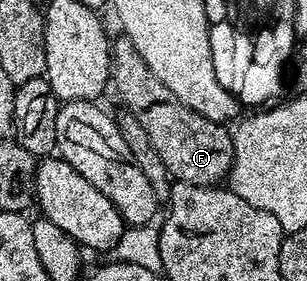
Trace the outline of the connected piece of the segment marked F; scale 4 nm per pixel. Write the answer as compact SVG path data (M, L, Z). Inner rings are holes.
M122 35L112 45L112 65L116 77L122 80L122 97L130 105L150 105L138 120L144 126L152 144L160 153L171 178L188 185L218 185L234 165L234 137L221 121L213 121L188 108L177 99L154 101L154 97L171 96L170 88L146 66L130 38Z

